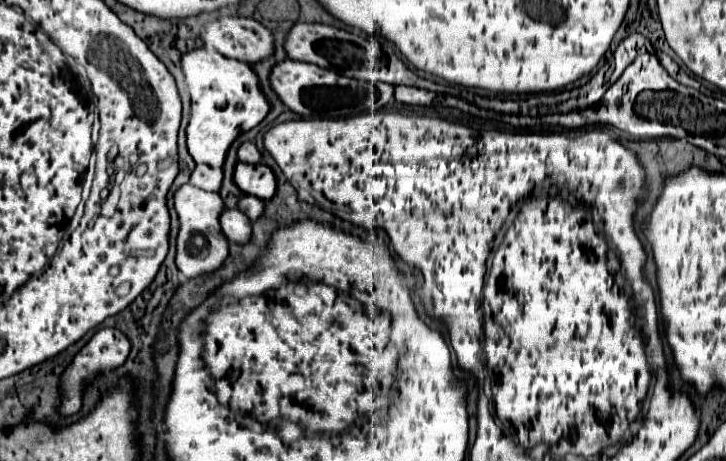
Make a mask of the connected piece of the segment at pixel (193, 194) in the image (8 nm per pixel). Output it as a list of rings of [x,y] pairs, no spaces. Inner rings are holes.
[[[184,184],[174,196],[174,208],[180,218],[180,232],[176,238],[176,246],[178,246],[176,266],[184,274],[184,278],[196,278],[200,274],[222,268],[224,260],[228,258],[230,242],[220,228],[220,216],[226,210],[220,194],[200,190],[192,184]]]

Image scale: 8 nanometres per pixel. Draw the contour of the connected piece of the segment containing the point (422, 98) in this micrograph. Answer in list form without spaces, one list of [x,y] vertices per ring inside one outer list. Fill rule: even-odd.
[[[396,86],[396,100],[404,104],[434,104],[438,100],[436,92],[422,90],[422,88],[412,88],[412,86]]]

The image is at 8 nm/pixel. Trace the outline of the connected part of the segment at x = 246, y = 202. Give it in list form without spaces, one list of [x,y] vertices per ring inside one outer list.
[[[242,196],[240,198],[240,204],[238,204],[238,208],[254,222],[254,220],[258,220],[260,216],[262,216],[262,210],[264,210],[264,202],[260,200],[260,198],[256,198],[256,196]]]

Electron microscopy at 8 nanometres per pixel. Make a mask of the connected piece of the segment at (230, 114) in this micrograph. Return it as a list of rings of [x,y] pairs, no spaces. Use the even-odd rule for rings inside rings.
[[[198,48],[184,54],[182,66],[192,96],[192,116],[186,130],[190,156],[196,164],[224,166],[232,142],[268,116],[270,102],[260,90],[258,76],[250,64],[226,58],[208,48]]]

